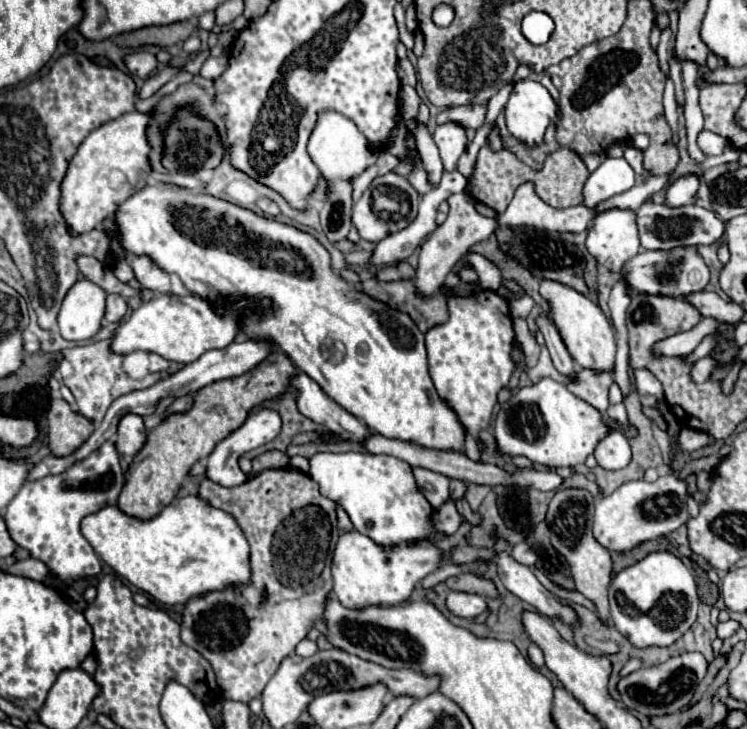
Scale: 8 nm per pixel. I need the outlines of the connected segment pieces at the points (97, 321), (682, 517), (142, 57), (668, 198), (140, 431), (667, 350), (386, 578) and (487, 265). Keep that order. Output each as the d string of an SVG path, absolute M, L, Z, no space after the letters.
M77 281L59 311L59 329L63 339L85 341L99 329L105 313L105 291L93 281Z
M661 475L655 483L625 483L613 495L599 499L593 513L593 537L609 551L629 551L649 539L675 531L689 519L685 481L681 481L677 475Z
M133 53L133 55L127 55L125 57L125 63L127 63L127 69L135 75L135 77L141 77L141 79L147 79L157 67L159 67L159 61L153 53Z
M695 173L689 175L681 175L677 179L673 179L667 189L665 189L665 199L663 203L669 207L683 207L689 203L697 201L697 191L699 191L701 179Z
M125 415L119 421L119 431L115 437L115 447L121 455L137 455L147 441L147 431L139 415Z
M703 319L689 331L681 331L681 333L675 333L671 337L665 337L665 339L657 341L655 343L655 355L657 357L681 357L681 355L687 355L703 341L703 337L711 335L717 329L719 327L717 327L717 323L713 319Z
M351 531L341 533L333 555L333 595L347 609L395 607L405 603L413 587L443 563L443 555L435 545L405 545L385 549L371 537Z
M473 251L465 253L463 259L467 259L475 267L475 271L479 275L479 283L481 283L483 289L491 289L491 291L497 291L499 289L501 269L493 261L489 261L487 257L483 257L479 253L473 253Z

